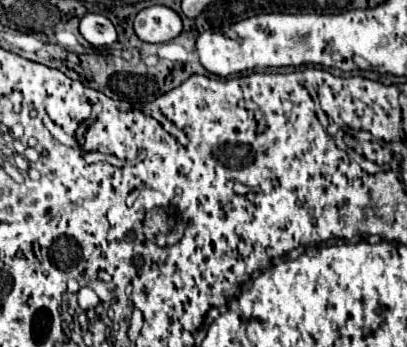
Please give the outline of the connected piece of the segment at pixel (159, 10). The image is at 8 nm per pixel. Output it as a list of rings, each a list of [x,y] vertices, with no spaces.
[[[154,5],[142,9],[134,19],[136,35],[146,43],[166,43],[180,35],[182,19],[168,7]]]

